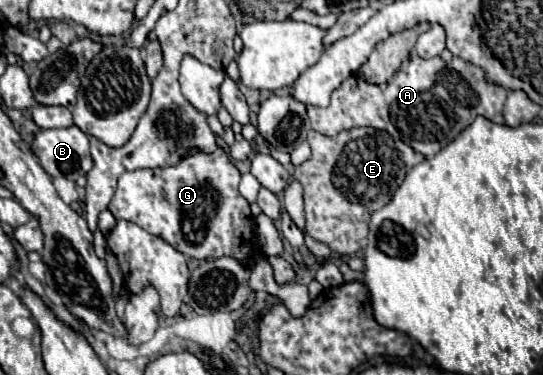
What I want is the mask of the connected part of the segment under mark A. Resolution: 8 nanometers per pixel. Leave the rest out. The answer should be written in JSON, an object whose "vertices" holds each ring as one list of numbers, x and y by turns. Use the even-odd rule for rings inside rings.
{"vertices":[[411,53,411,57,401,65,401,69,399,69,387,83,383,83,383,85,371,85,371,83,367,83,365,79,361,79,359,75,353,75,353,77,345,79,345,83,331,95,331,105,329,105,329,107,325,107,325,109,321,109,321,107,307,107,307,113,309,113,309,119,311,119,311,127,313,127,315,131,323,133,323,135,333,137,333,135,337,135,337,133,341,133,341,131,345,131,345,129,353,129,353,127,375,127,375,129,387,131,387,133,389,133,391,137,395,137,395,139,399,137,403,143,407,143,411,149,415,149,415,151,421,153,423,157,433,157,433,155,437,155,437,151,441,151,441,147,445,147,445,143,451,143,469,123,473,123,473,119,475,119,477,115,483,115,483,117,491,119,493,123,503,123,503,103,505,103,505,99,507,99,507,89,503,89,501,85,489,83,489,81,485,79,483,69,477,67,477,65,471,65,471,63,467,63,467,61,459,59,459,57,453,57,451,63,445,63,441,57,421,59,417,53]]}

